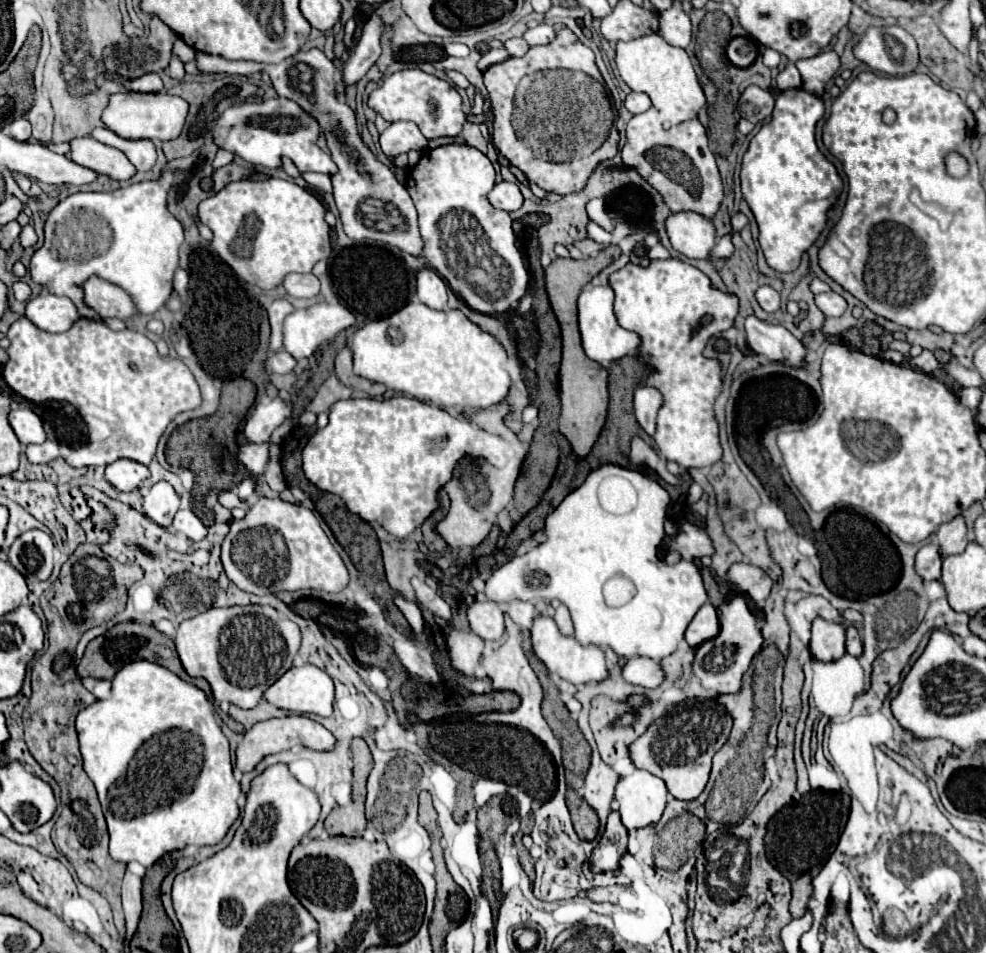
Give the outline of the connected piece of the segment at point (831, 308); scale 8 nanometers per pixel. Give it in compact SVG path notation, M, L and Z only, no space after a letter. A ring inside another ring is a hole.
M829 291L829 293L819 293L815 295L815 305L821 309L825 317L841 317L843 311L847 309L847 303L841 295Z

